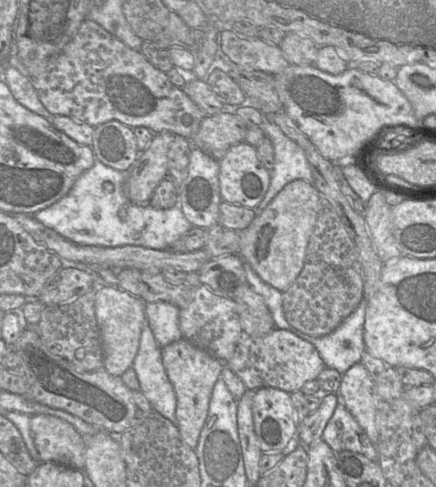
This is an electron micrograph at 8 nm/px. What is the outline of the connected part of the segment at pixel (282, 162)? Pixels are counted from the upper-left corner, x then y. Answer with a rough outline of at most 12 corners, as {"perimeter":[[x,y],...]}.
{"perimeter":[[265,118],[261,126],[274,148],[274,167],[259,215],[285,185],[313,184],[304,150],[278,125]]}

